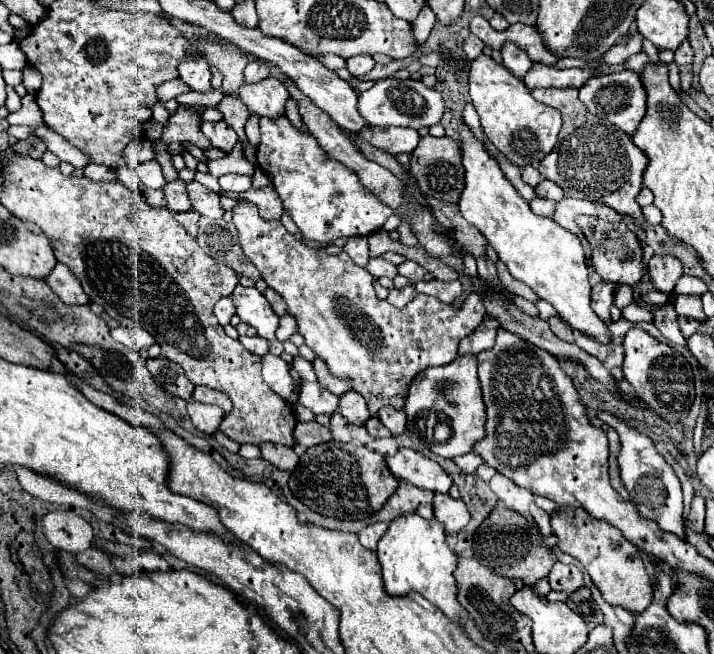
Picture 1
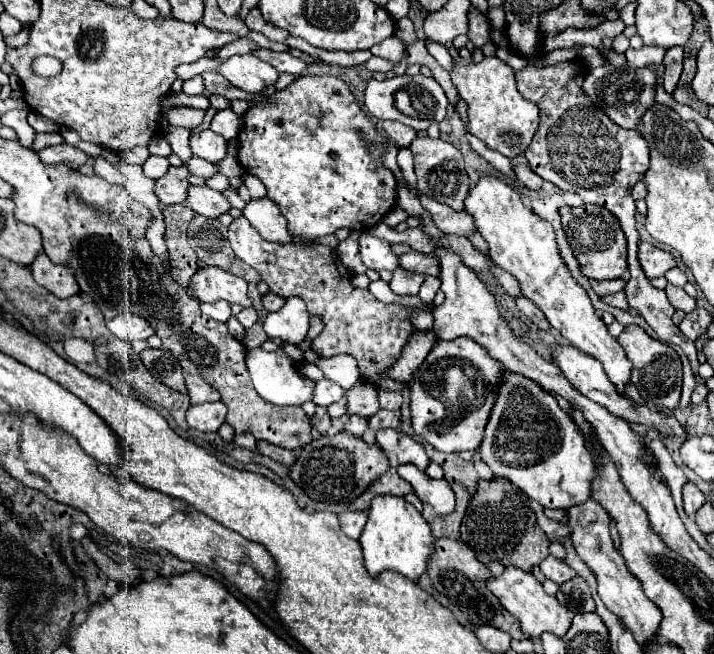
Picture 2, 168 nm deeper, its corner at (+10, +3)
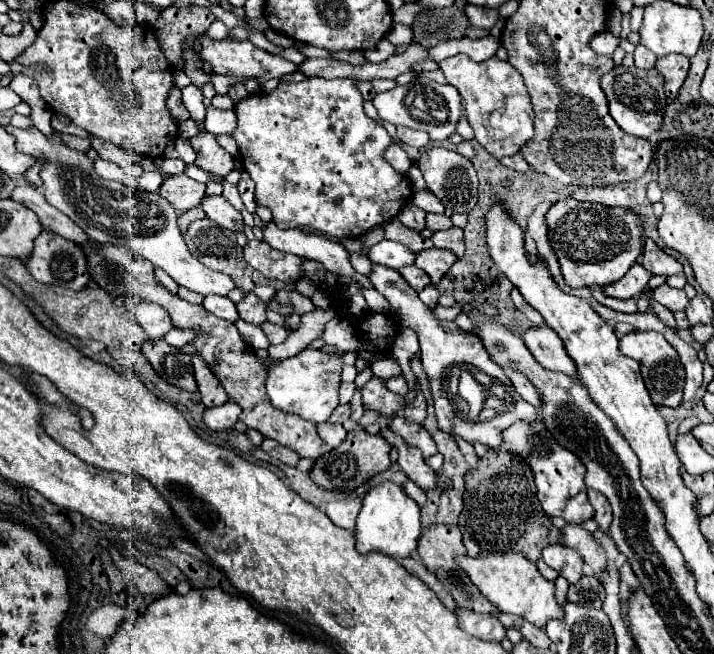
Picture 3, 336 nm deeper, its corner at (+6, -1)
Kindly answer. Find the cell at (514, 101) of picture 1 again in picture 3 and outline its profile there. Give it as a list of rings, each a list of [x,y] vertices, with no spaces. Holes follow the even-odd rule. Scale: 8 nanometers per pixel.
[[[454,55],[440,61],[440,69],[444,71],[446,81],[460,91],[474,137],[492,157],[512,157],[528,139],[534,137],[532,103],[522,83],[522,75],[516,73],[510,63],[500,61],[498,57],[474,63],[468,55]]]

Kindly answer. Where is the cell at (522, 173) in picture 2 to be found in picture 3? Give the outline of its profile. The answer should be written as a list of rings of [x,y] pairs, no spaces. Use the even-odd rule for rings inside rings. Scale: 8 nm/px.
[[[516,153],[514,157],[508,157],[508,159],[504,157],[500,163],[506,165],[506,167],[510,167],[510,169],[516,169],[520,173],[528,173],[528,169],[530,169],[530,165],[524,161],[524,157],[520,153]]]

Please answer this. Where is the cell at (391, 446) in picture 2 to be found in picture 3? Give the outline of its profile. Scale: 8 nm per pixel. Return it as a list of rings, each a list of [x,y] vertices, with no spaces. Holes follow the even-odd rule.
[[[396,417],[392,423],[390,423],[390,429],[392,433],[396,433],[406,445],[416,445],[422,455],[428,459],[432,455],[436,455],[436,445],[434,441],[430,439],[430,435],[426,433],[426,429],[418,423],[408,423],[404,417]]]

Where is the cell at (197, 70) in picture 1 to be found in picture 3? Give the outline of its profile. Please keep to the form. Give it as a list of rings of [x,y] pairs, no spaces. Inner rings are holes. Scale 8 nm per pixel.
[[[188,85],[188,87],[182,89],[182,101],[184,101],[186,109],[190,111],[190,117],[192,117],[192,119],[204,121],[206,107],[204,107],[202,99],[204,99],[204,95],[202,95],[200,87],[196,87],[196,85]]]

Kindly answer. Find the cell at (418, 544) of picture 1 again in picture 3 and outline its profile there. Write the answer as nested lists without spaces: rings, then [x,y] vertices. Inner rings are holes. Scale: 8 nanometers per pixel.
[[[384,481],[382,485],[376,485],[370,489],[362,501],[362,511],[356,519],[356,549],[362,555],[368,553],[382,553],[392,559],[406,559],[412,557],[418,539],[422,535],[422,525],[420,525],[420,507],[414,499],[410,499],[402,487]]]

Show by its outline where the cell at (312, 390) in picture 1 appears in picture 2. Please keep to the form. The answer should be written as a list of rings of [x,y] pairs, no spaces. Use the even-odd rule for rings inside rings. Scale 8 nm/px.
[[[318,381],[316,389],[314,389],[314,403],[316,405],[324,405],[328,407],[330,403],[338,401],[344,395],[344,389],[340,389],[340,385],[332,383],[332,381]]]

